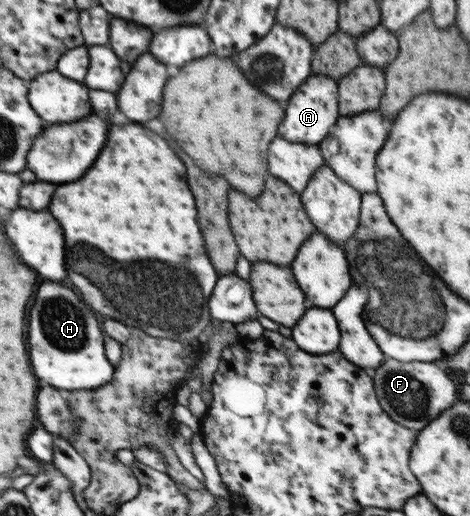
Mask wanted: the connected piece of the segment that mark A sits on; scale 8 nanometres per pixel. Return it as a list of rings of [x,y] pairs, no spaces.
[[[315,75],[299,92],[295,92],[295,100],[289,100],[287,104],[287,120],[283,120],[283,138],[296,143],[317,145],[327,138],[329,129],[337,122],[340,110],[337,110],[337,82],[330,76]]]

